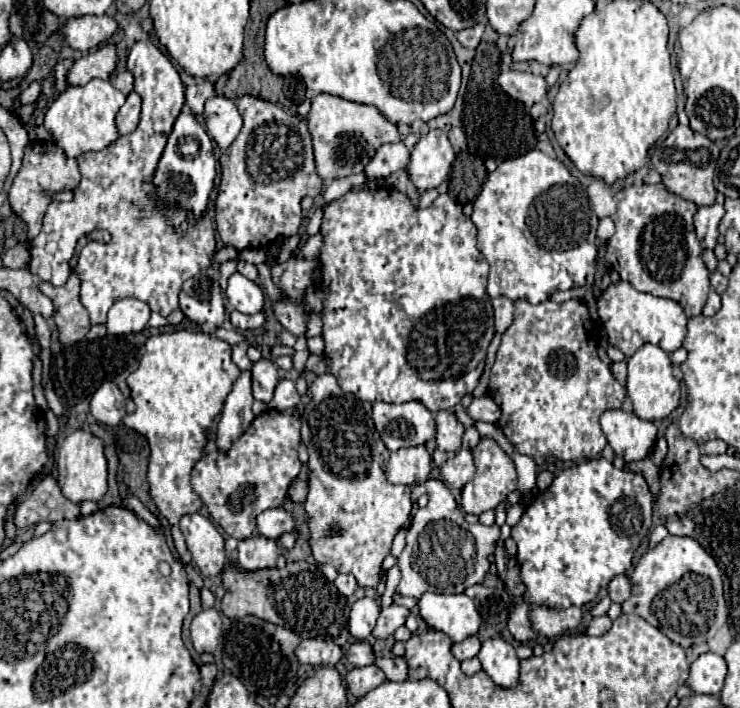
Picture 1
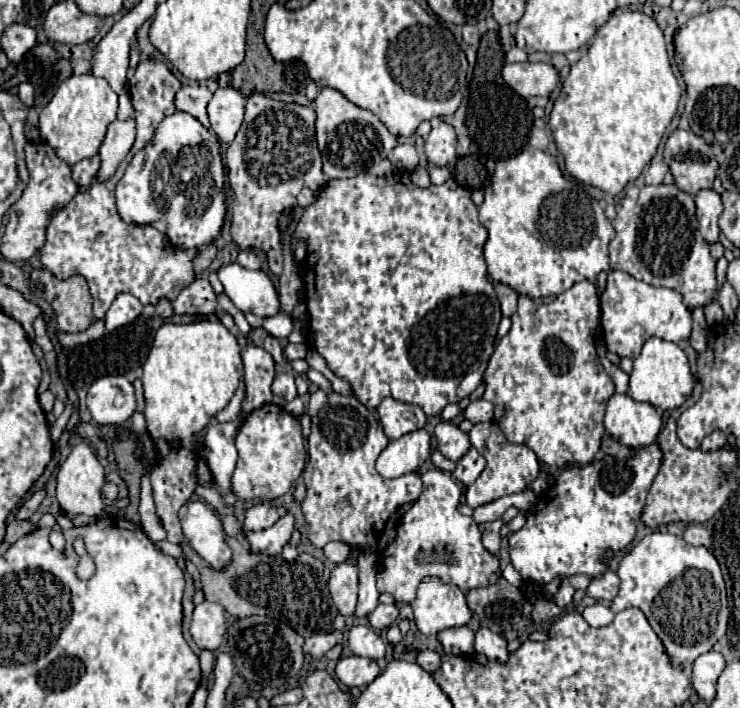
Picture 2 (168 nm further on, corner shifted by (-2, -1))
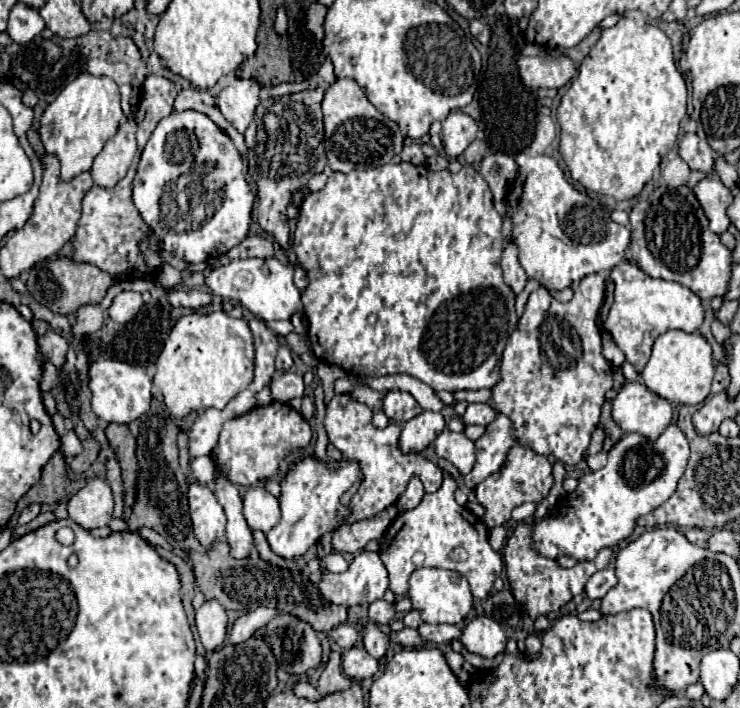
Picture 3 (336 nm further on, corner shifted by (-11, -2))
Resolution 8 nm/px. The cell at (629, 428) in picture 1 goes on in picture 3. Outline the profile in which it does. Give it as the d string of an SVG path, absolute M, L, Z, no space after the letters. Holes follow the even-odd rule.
M628 382L618 390L612 418L622 432L636 432L648 440L656 440L670 426L672 406L644 384Z

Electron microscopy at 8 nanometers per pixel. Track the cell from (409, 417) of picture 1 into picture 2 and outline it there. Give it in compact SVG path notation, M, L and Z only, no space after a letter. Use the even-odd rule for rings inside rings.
M383 399L377 407L381 425L385 429L385 435L389 439L399 439L405 433L417 431L425 427L427 415L421 411L421 407L409 405L409 403L399 403L397 399Z

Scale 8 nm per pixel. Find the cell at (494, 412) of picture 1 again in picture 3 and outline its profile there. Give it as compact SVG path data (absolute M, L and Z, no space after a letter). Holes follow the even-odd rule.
M468 404L462 420L466 424L480 424L480 426L488 426L496 420L496 410L490 404Z

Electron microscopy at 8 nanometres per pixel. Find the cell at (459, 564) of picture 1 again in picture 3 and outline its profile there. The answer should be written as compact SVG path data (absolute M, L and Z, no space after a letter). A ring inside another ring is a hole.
M444 474L444 482L438 492L424 494L418 508L402 512L390 524L380 546L380 558L390 574L390 590L396 596L408 594L408 580L416 568L434 566L456 570L468 578L474 598L486 600L494 588L494 580L502 574L502 554L494 552L488 544L488 528L468 508L458 506L454 492L458 490L456 480Z

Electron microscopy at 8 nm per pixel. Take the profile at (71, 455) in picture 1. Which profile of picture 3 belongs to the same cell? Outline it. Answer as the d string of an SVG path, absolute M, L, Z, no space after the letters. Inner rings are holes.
M104 476L88 478L86 486L68 500L68 514L82 528L108 526L112 520L112 510L112 488Z

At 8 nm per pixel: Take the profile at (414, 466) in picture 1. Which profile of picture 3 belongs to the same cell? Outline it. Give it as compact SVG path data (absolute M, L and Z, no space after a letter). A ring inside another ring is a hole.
M426 410L420 416L416 416L416 420L410 420L408 424L404 424L398 440L398 448L404 454L412 454L412 452L422 454L440 436L444 426L446 422L440 412Z

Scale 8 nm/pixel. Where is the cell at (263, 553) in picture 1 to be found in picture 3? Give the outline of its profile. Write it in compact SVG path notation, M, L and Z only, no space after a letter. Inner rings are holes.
M306 456L302 462L292 466L288 476L282 480L280 494L280 510L282 520L270 532L266 532L270 548L284 558L302 556L312 544L320 540L320 536L332 530L336 524L340 526L348 516L348 510L340 504L340 496L360 478L358 464L348 464L344 460L336 464L318 462L314 456Z

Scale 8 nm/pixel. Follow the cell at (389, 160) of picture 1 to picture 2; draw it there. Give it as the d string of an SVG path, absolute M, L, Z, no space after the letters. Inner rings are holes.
M403 143L403 145L397 145L391 153L389 153L389 161L393 163L393 167L397 169L407 169L411 171L413 167L419 165L419 155L417 155L417 149L409 143Z

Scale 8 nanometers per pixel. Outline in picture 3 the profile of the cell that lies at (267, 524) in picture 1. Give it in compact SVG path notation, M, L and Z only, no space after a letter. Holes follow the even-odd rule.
M264 486L250 488L244 496L244 518L252 530L268 532L280 522L278 500Z

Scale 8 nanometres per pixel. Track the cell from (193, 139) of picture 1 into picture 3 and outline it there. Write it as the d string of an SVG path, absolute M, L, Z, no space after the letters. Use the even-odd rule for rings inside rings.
M196 110L172 112L156 126L132 182L132 202L152 232L162 238L164 250L186 262L204 262L228 252L248 236L254 194L242 174L242 158L228 134L224 134L208 116Z

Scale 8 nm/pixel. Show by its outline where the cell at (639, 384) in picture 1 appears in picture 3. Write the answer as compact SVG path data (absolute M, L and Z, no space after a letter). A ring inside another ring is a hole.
M668 330L656 338L652 346L652 356L640 376L648 390L666 398L670 404L700 404L710 394L710 384L714 378L712 348L700 336L700 332L686 334Z

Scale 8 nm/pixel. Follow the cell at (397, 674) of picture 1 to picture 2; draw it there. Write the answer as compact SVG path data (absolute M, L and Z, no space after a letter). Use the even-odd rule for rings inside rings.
M421 651L421 653L417 653L415 661L429 673L435 673L441 665L441 657L439 657L437 651Z

